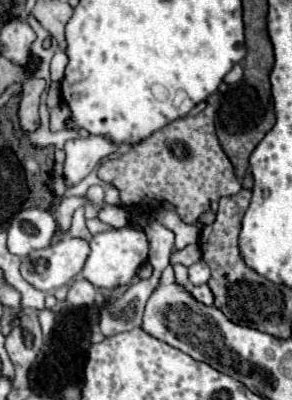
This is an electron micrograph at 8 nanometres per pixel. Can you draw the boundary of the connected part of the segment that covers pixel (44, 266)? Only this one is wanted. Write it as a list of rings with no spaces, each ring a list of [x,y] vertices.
[[[64,237],[62,241],[32,251],[28,259],[22,259],[22,277],[40,291],[56,291],[72,281],[84,267],[90,253],[86,239]]]

